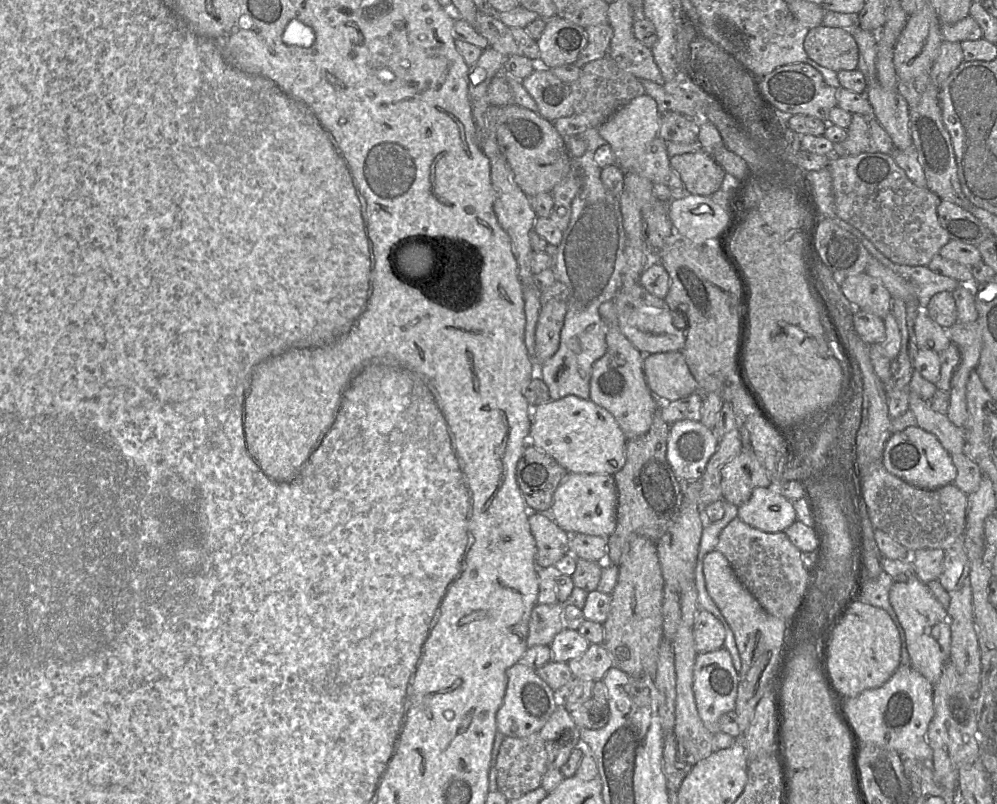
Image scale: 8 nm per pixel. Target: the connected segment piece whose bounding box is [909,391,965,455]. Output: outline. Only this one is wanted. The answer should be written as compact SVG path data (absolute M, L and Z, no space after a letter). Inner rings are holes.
M911 391L909 409L916 416L917 426L934 434L950 455L965 451L964 430L954 425L947 413L934 411L925 399Z

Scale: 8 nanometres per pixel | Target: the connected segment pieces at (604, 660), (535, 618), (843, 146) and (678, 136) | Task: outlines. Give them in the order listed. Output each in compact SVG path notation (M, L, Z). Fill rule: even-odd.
M590 644L581 657L571 660L568 665L574 677L593 681L603 680L613 666L611 655L604 644Z
M560 602L551 605L537 603L529 621L528 648L537 645L550 646L555 636L566 628L564 604Z
M852 114L852 120L847 130L847 137L840 143L834 143L833 156L858 155L871 151L869 138L869 118L860 114Z
M678 112L661 114L659 137L665 141L690 144L698 141L699 124Z

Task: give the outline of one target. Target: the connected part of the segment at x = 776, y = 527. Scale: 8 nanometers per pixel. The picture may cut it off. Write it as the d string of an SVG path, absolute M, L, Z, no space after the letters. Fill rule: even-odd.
M775 486L757 487L750 499L738 507L738 517L747 525L763 532L784 532L796 519L793 502L784 497Z

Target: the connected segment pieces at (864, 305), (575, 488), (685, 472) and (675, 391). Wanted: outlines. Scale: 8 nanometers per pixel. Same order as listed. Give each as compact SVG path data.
M867 273L846 277L841 289L855 309L872 313L882 319L891 312L892 297L883 283Z
M568 473L553 497L551 518L568 534L582 533L608 538L617 526L618 492L614 476Z
M680 420L670 427L667 442L667 459L678 480L694 481L702 476L710 457L716 451L720 439L712 429L700 421Z
M681 351L646 354L643 371L659 402L670 402L699 392L697 381Z

